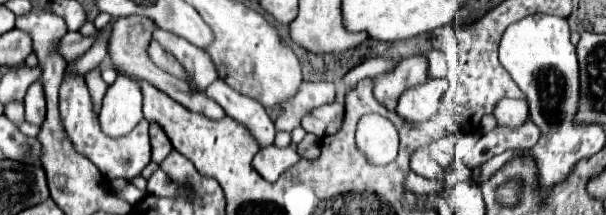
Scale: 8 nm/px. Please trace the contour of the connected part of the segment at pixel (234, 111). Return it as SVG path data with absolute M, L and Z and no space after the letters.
M216 80L214 84L210 84L206 94L224 108L226 116L230 116L238 124L246 126L246 130L250 130L250 134L254 134L254 138L258 138L260 148L270 146L274 142L274 134L276 134L274 122L270 120L270 116L266 114L262 104L232 90L222 80Z

